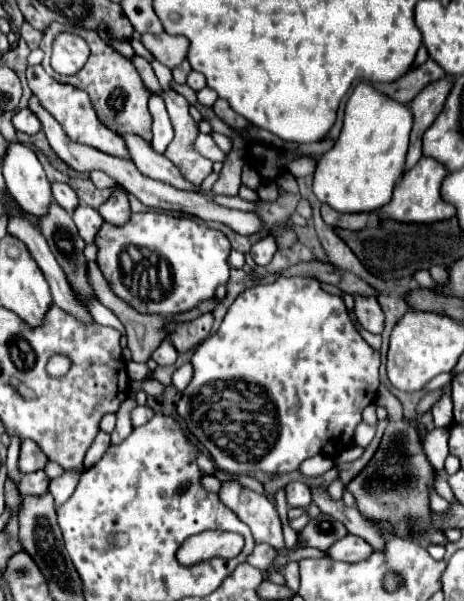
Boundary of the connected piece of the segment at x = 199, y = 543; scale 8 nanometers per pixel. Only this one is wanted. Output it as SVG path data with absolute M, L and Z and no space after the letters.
M220 529L204 531L191 536L178 549L176 557L184 566L194 565L212 557L236 557L244 547L244 539L238 533L226 533Z

